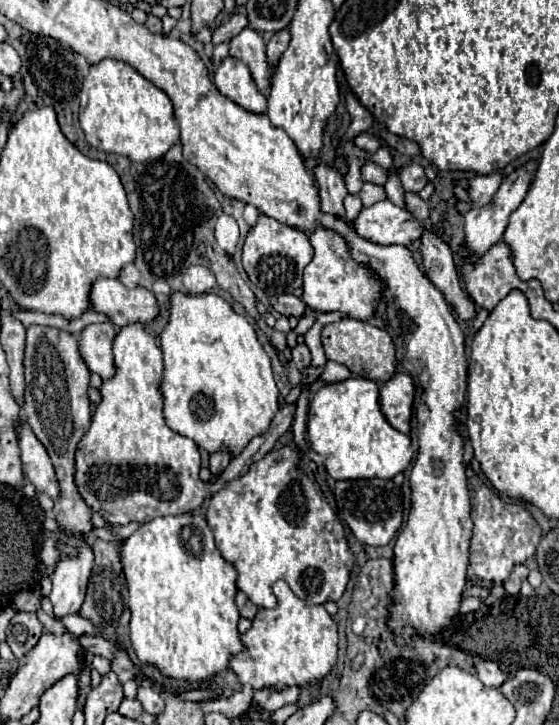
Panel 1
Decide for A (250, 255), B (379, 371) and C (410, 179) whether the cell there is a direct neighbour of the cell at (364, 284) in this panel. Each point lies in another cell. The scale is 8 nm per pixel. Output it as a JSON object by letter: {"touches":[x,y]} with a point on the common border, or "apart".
{"A":{"touches":[309,261]},"B":{"touches":[358,319]},"C":"apart"}

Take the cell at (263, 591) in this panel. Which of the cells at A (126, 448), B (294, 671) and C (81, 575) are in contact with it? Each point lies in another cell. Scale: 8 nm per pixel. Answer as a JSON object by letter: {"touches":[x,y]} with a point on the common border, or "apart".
{"A":{"touches":[243,473]},"B":{"touches":[292,593]},"C":"apart"}

